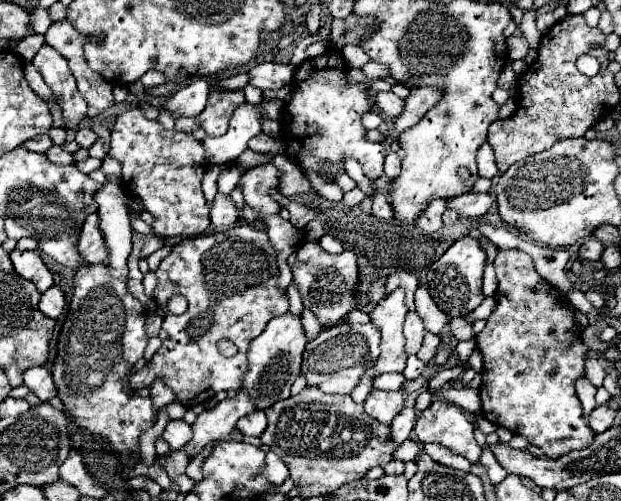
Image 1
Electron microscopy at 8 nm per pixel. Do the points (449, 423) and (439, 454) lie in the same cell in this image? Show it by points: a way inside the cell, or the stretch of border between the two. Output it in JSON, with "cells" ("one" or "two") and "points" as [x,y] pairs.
{"cells":"two","points":[[424,445],[436,443],[445,446],[452,450],[452,452],[467,458],[471,465]]}

